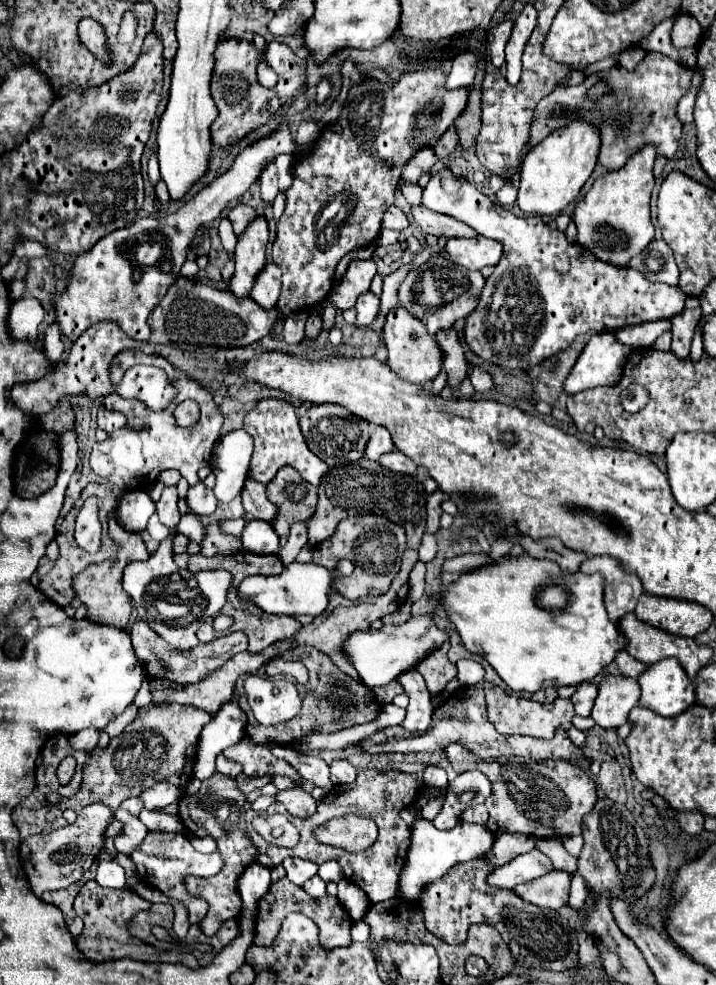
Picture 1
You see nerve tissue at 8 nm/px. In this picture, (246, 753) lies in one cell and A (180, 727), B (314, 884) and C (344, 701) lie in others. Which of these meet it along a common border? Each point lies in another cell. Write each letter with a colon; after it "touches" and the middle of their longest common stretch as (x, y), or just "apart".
A: apart
B: apart
C: touches (254, 741)

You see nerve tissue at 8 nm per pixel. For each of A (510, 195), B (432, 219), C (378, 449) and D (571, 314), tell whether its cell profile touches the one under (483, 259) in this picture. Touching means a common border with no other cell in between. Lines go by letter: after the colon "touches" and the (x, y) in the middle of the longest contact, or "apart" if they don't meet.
A: apart
B: touches (463, 237)
C: apart
D: touches (496, 240)

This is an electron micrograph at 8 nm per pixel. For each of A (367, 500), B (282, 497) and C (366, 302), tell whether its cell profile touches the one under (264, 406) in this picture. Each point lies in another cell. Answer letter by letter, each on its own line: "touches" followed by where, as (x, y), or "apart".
A: touches (322, 477)
B: touches (297, 471)
C: apart

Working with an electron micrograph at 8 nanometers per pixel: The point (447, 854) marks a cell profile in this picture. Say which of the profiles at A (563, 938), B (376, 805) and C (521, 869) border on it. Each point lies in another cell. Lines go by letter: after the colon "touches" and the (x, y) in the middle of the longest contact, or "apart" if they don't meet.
A: touches (454, 865)
B: touches (404, 861)
C: apart

